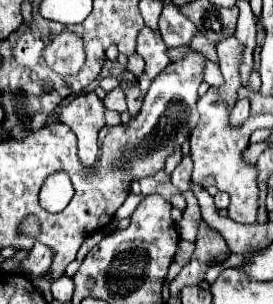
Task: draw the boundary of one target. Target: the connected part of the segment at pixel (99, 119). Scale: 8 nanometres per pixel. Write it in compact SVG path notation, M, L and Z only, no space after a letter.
M95 92L75 96L69 106L63 106L59 120L67 124L79 140L79 158L85 166L93 166L99 154L97 134L105 126L105 108Z

